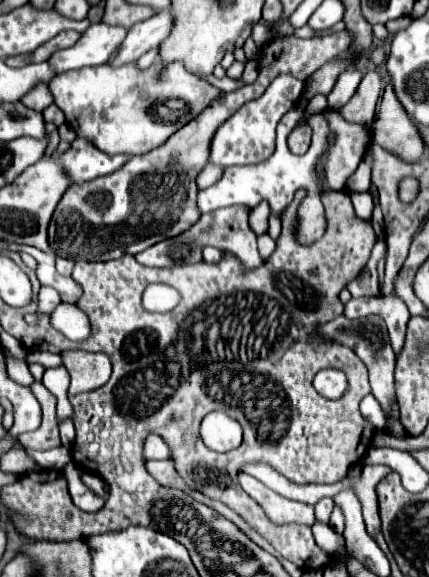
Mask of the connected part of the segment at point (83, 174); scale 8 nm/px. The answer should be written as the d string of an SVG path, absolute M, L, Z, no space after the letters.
M77 138L71 142L71 148L59 156L63 168L71 176L73 182L87 182L99 176L107 176L117 172L121 166L127 164L127 154L109 156L95 148L87 138Z

